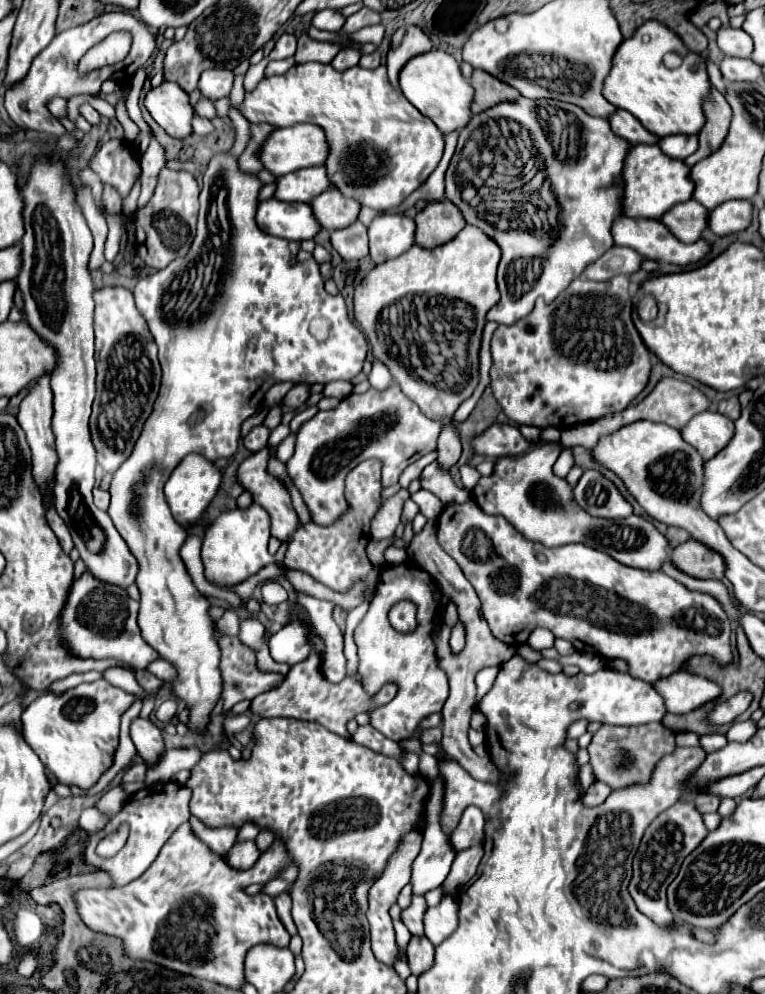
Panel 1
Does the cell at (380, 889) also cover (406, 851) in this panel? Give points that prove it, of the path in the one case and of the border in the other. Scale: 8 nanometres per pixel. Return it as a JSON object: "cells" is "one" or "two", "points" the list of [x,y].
{"cells":"one","points":[[395,870]]}

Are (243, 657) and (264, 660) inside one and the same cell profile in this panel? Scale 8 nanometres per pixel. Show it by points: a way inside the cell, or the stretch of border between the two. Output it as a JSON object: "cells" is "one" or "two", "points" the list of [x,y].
{"cells":"two","points":[[238,637],[239,640],[245,646],[248,646],[256,654],[256,667],[258,669],[261,669],[262,671],[271,671],[285,675]]}

